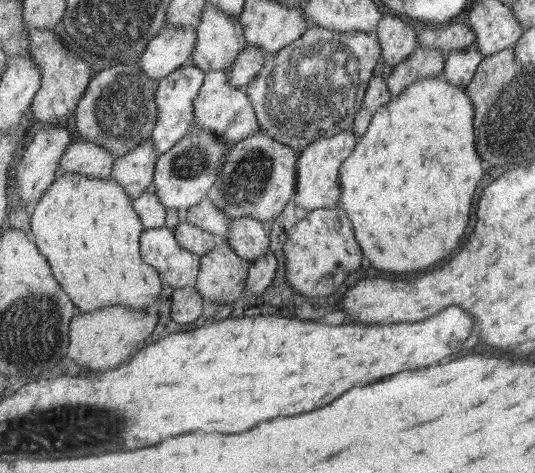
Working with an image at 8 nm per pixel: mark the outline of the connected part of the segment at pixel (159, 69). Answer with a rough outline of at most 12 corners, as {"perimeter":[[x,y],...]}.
{"perimeter":[[166,25],[137,62],[161,81],[191,64],[197,28]]}

